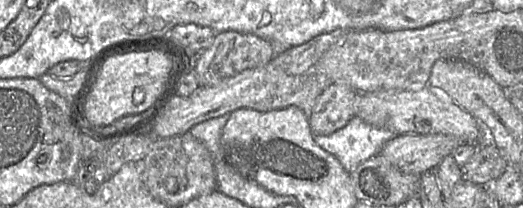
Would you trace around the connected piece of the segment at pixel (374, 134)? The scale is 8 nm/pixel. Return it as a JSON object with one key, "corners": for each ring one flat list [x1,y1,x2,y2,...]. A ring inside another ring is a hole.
{"corners":[[354,116,344,127,329,135,313,135,314,143,338,159,347,172,354,171,364,161,378,155,383,146,396,136,387,129,373,127]]}

